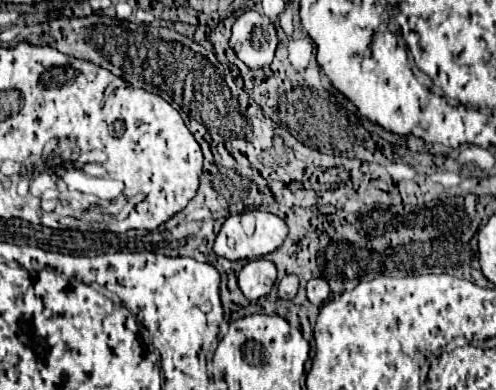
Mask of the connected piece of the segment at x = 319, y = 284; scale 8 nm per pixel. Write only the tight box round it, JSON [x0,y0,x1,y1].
[307,278,331,306]

